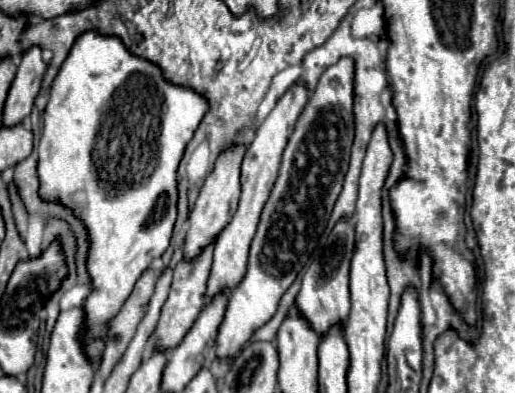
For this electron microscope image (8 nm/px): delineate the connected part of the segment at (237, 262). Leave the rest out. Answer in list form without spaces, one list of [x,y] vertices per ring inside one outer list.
[[[292,84],[278,98],[274,110],[268,114],[268,118],[256,130],[256,136],[254,136],[252,144],[248,146],[244,162],[242,162],[242,196],[240,196],[238,210],[232,216],[230,224],[218,234],[218,240],[216,240],[214,264],[212,264],[212,272],[208,278],[208,290],[206,290],[208,298],[218,292],[230,292],[244,278],[246,262],[248,262],[248,248],[250,248],[250,242],[256,234],[260,212],[262,212],[262,208],[270,196],[270,190],[276,182],[284,146],[286,146],[286,142],[294,130],[294,124],[296,124],[300,112],[304,110],[306,102],[308,102],[308,88],[304,84]]]

